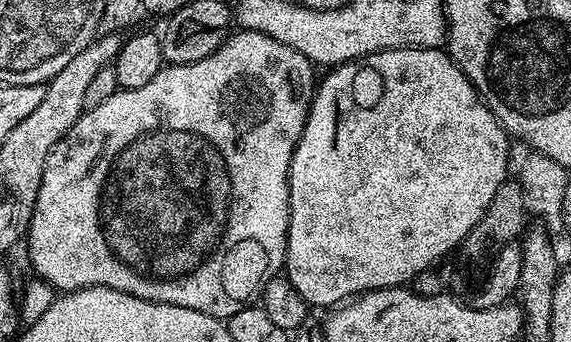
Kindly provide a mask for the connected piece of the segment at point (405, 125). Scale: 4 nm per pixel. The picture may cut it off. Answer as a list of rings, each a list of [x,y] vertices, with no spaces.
[[[401,46],[399,50],[381,50],[378,54],[368,54],[356,62],[345,62],[342,66],[335,66],[327,74],[330,75],[323,82],[321,79],[317,83],[314,98],[310,102],[310,114],[306,118],[302,138],[298,142],[298,146],[292,156],[292,164],[290,165],[290,227],[286,233],[286,261],[284,263],[285,279],[291,282],[304,301],[314,308],[315,306],[334,308],[343,300],[349,299],[351,296],[364,294],[368,290],[388,290],[405,287],[407,284],[413,283],[418,273],[424,272],[435,264],[441,263],[444,259],[442,257],[449,250],[457,251],[461,247],[462,241],[468,236],[468,232],[472,232],[472,228],[480,220],[480,216],[484,216],[488,204],[492,204],[492,196],[496,196],[496,192],[502,187],[502,183],[507,181],[506,165],[510,162],[510,145],[512,145],[511,139],[496,120],[496,116],[479,96],[477,88],[468,80],[466,73],[452,61],[445,49],[427,48],[424,46]]]

